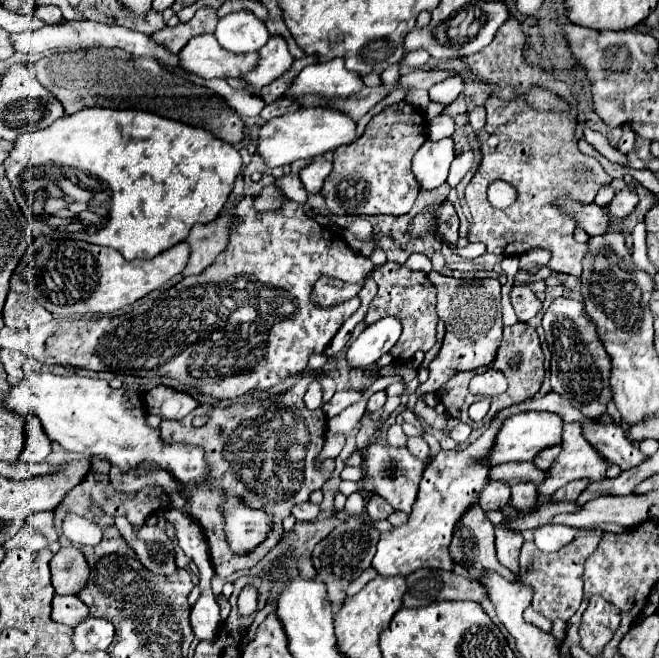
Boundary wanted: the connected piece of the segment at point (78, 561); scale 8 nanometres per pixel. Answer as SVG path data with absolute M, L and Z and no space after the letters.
M60 547L50 561L50 573L58 595L76 595L88 579L88 563L78 547Z

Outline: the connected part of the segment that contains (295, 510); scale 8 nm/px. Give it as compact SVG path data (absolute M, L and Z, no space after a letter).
M306 501L306 503L300 503L300 505L294 505L292 507L292 515L298 519L298 521L314 521L320 513L320 507Z

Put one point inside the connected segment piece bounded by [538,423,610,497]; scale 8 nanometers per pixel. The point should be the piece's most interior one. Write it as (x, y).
(576, 460)

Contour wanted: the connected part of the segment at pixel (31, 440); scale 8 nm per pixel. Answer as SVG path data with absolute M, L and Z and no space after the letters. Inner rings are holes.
M28 415L24 427L24 447L20 453L20 461L24 463L42 463L52 451L52 443L46 437L38 415Z

